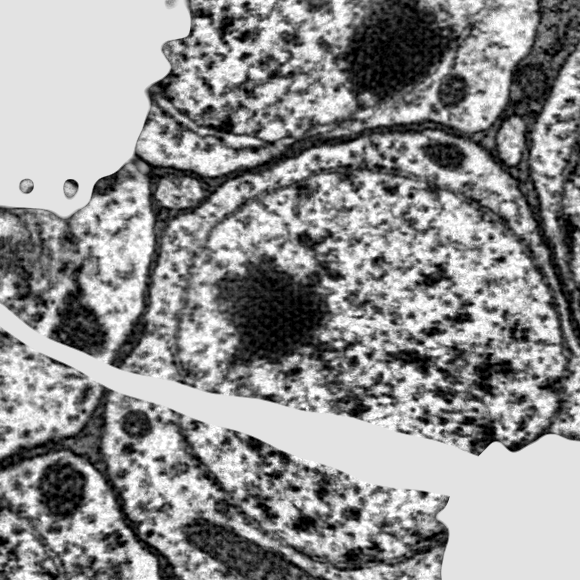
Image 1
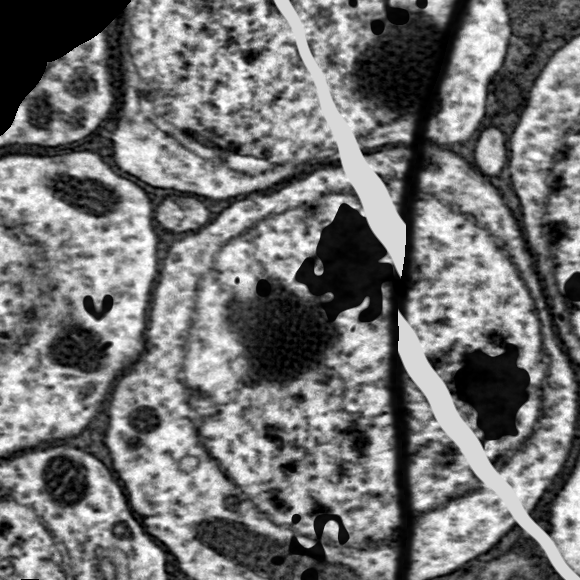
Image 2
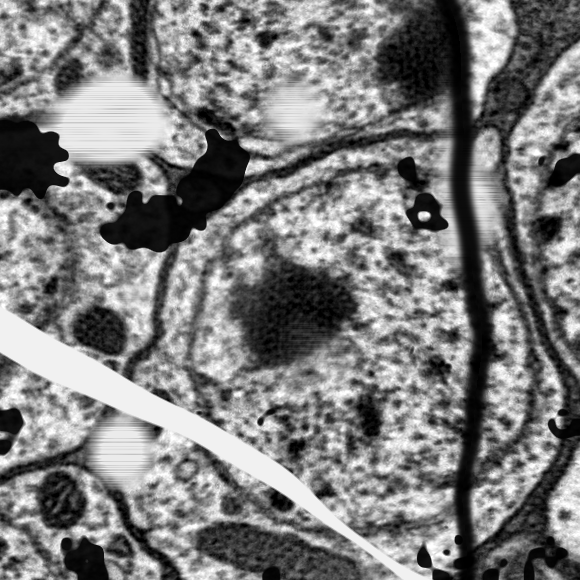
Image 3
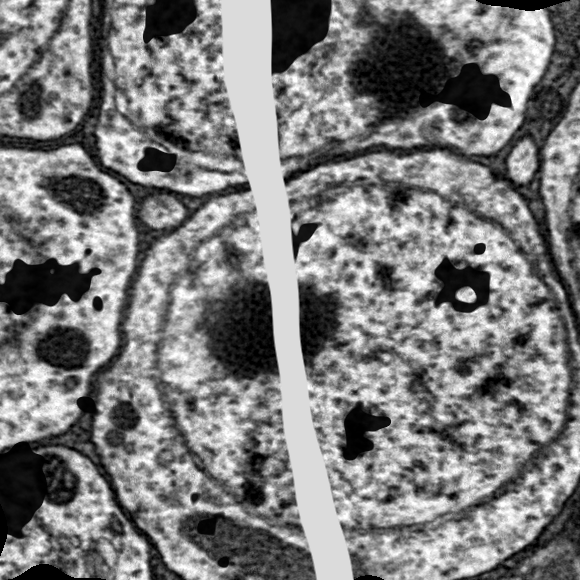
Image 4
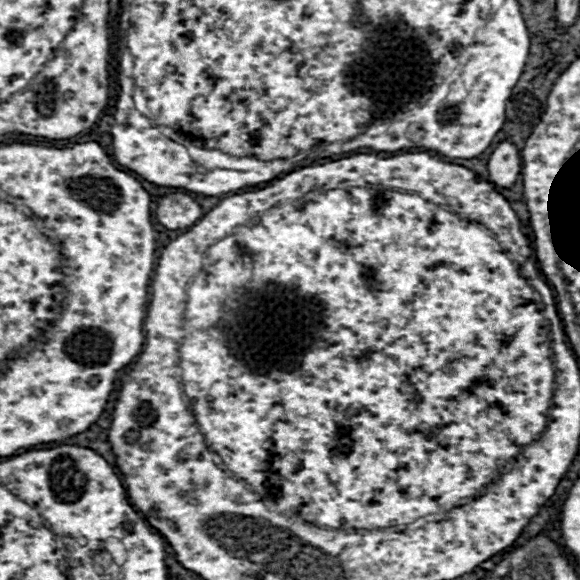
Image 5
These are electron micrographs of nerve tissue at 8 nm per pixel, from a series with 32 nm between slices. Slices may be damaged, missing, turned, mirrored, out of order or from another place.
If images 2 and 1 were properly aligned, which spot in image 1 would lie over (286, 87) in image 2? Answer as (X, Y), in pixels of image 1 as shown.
(281, 65)

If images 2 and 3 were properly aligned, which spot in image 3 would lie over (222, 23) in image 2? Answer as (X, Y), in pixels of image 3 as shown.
(238, 6)

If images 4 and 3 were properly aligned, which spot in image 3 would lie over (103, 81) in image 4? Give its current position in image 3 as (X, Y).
(144, 63)

